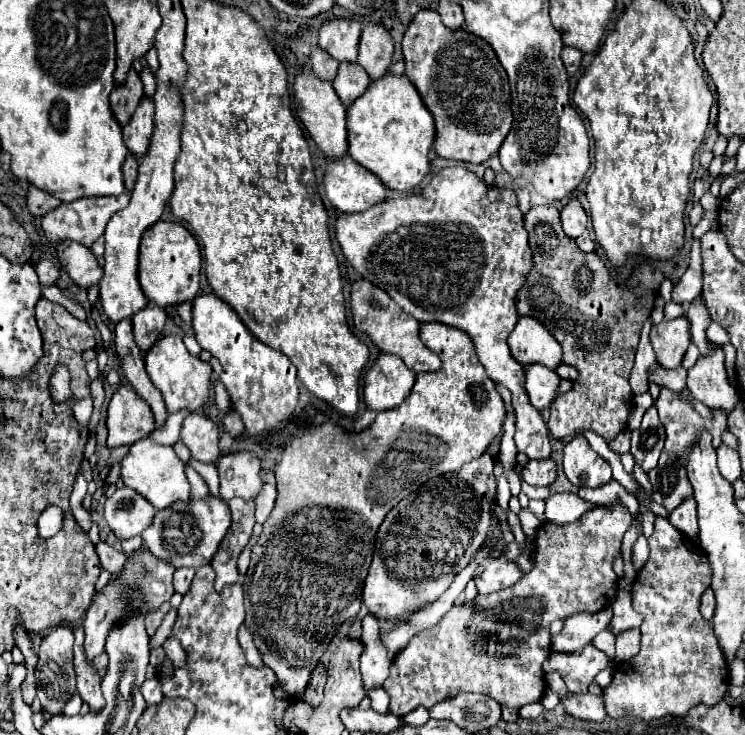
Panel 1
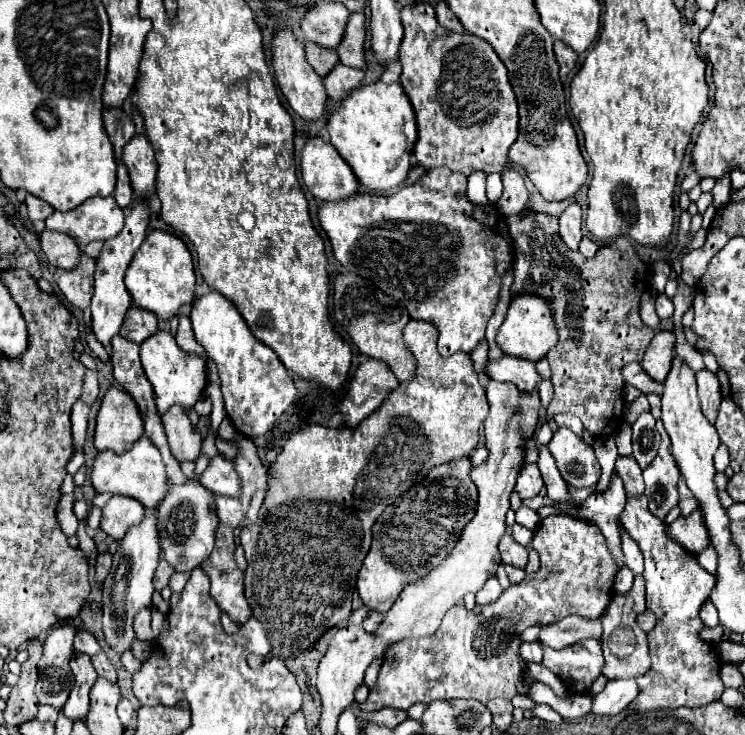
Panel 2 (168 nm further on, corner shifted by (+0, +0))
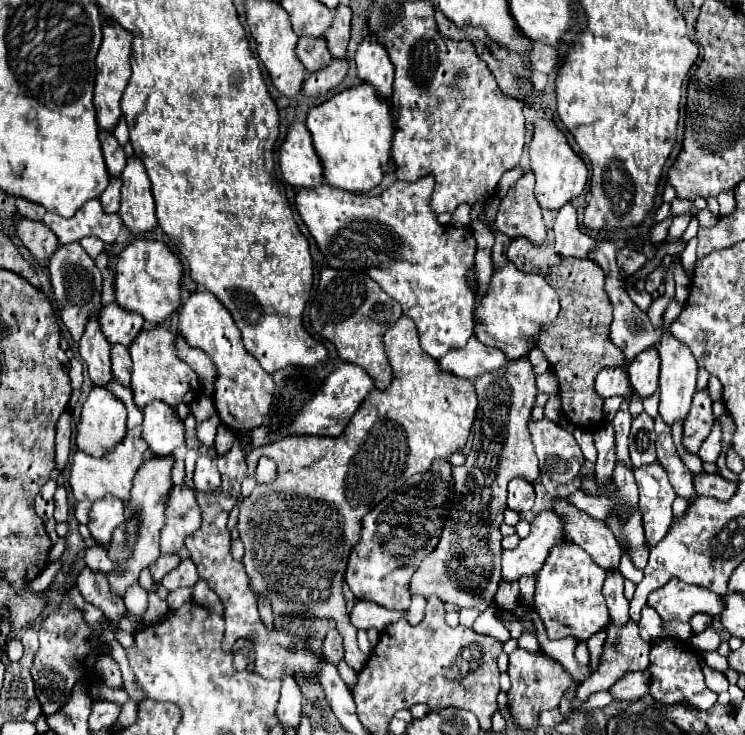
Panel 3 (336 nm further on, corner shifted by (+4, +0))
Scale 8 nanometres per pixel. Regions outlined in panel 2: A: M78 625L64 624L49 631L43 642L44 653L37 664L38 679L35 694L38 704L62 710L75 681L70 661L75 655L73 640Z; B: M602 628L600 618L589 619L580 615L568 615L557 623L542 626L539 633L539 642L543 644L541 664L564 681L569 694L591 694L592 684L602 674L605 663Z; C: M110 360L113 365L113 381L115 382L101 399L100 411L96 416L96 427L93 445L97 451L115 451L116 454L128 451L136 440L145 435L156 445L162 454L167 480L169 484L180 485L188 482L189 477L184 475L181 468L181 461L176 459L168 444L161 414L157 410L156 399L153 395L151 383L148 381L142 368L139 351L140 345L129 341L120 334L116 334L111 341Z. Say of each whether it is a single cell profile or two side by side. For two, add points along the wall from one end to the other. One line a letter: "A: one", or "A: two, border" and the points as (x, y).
A: one
B: two, border (600, 638), (584, 638), (570, 646), (559, 649), (547, 645), (543, 646)
C: two, border (114, 383), (121, 386), (133, 398), (143, 421), (142, 425), (145, 433)

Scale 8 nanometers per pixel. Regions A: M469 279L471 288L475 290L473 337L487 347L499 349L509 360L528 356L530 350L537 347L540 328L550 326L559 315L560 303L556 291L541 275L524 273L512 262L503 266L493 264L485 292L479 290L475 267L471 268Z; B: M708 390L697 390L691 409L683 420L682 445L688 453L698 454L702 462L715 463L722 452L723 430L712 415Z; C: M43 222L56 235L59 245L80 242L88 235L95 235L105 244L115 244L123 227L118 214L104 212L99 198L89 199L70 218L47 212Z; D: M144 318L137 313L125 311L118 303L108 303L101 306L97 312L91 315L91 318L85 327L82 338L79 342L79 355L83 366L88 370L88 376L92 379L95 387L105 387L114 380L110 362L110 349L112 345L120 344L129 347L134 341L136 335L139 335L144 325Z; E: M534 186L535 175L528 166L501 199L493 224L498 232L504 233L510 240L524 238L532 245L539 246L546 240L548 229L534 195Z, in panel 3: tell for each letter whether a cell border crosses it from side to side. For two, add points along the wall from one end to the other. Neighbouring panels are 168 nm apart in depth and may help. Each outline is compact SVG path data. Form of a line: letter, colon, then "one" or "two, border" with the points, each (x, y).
A: one
B: two, border (714, 420), (708, 434), (699, 446), (698, 453)
C: one
D: two, border (97, 312), (96, 316), (100, 332), (111, 345)
E: one

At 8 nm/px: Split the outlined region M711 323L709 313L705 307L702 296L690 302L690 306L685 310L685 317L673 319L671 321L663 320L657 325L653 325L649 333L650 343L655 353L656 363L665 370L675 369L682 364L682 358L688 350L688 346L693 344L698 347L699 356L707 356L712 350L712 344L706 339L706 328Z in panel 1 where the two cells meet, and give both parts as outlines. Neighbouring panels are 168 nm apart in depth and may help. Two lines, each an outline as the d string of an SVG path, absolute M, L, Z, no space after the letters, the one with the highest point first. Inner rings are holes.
M702 296L690 302L690 306L685 310L685 316L690 323L691 344L698 347L699 356L707 356L712 350L712 344L706 339L705 332L711 320Z
M687 317L671 321L663 320L653 325L649 333L656 363L665 370L675 369L682 364L682 358L691 345L690 323Z

